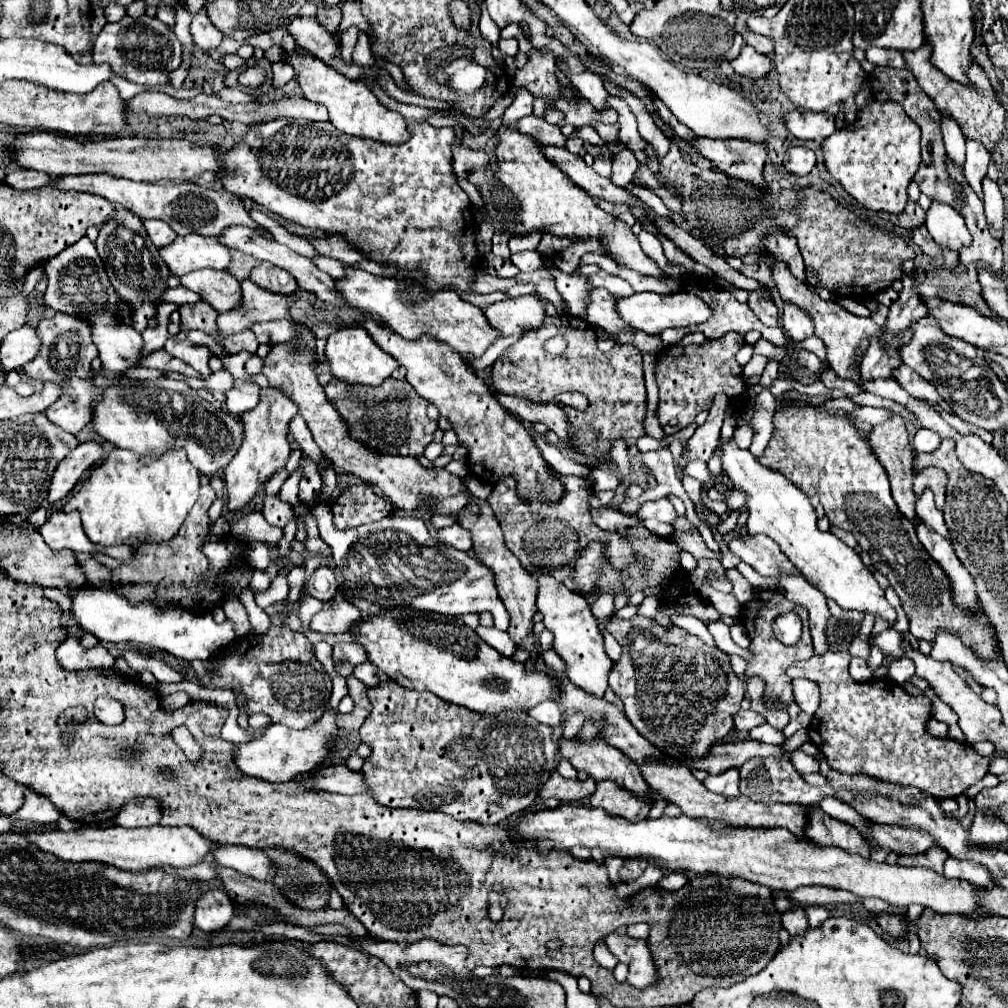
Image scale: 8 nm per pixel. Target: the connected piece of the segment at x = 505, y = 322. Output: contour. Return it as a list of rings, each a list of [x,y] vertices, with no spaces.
[[[528,294],[520,298],[494,302],[484,310],[484,314],[492,326],[502,330],[504,338],[500,338],[500,342],[494,342],[482,358],[476,358],[476,362],[472,362],[474,370],[492,366],[496,358],[504,352],[504,348],[520,340],[528,330],[540,328],[540,324],[546,318],[546,302],[534,294]]]

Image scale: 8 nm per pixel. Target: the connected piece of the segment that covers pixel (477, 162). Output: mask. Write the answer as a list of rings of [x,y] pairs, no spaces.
[[[454,126],[454,132],[456,132],[456,142],[452,144],[454,148],[454,172],[458,178],[466,178],[468,170],[474,170],[478,166],[484,166],[488,162],[488,156],[484,150],[476,152],[476,150],[470,150],[464,146],[462,138],[464,138],[464,128],[462,126]]]

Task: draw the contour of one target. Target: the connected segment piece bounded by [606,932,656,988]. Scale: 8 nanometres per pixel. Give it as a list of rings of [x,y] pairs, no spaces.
[[[610,934],[606,938],[610,952],[630,966],[628,982],[636,988],[656,984],[656,968],[652,964],[652,954],[646,940],[632,940],[626,934]]]

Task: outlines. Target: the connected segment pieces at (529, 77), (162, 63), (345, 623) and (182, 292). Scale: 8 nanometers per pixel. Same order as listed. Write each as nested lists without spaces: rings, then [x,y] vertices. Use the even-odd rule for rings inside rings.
[[[538,50],[528,52],[528,64],[512,76],[512,86],[514,88],[524,86],[534,96],[544,96],[544,98],[562,96],[564,92],[554,76],[554,64],[556,60],[550,54]]]
[[[130,16],[120,22],[106,24],[92,48],[94,64],[106,62],[114,74],[128,78],[134,84],[142,86],[166,86],[168,74],[182,64],[182,44],[174,36],[172,28],[168,28],[158,18],[142,16],[132,20]]]
[[[340,600],[338,604],[324,604],[324,608],[312,618],[310,628],[314,632],[348,632],[362,620],[362,612],[350,602]]]
[[[178,286],[178,288],[170,288],[170,290],[166,290],[158,300],[160,300],[160,302],[172,302],[172,304],[182,306],[182,304],[198,302],[198,300],[200,300],[200,296],[198,296],[196,292],[192,292],[192,290],[188,290],[188,288],[184,288],[184,286]]]

